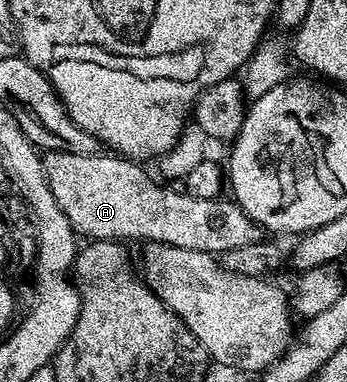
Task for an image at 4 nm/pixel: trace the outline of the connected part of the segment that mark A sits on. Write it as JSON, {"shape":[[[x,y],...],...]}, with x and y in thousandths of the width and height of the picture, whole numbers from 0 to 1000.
{"shape":[[[135,395],[124,435],[141,490],[182,547],[216,610],[259,628],[467,634],[507,649],[542,649],[637,670],[700,639],[758,631],[761,605],[689,545],[683,529],[648,516],[568,518],[522,495],[484,497],[444,469],[395,421],[343,406],[242,403]]]}

